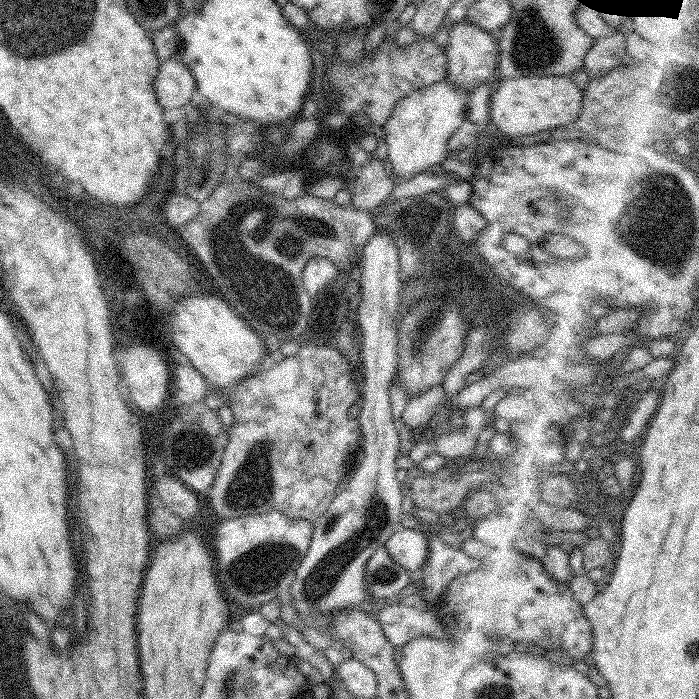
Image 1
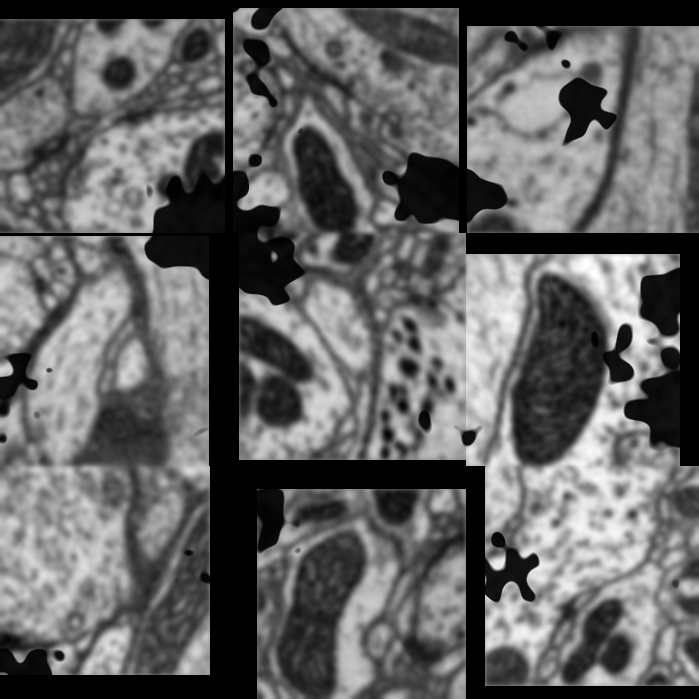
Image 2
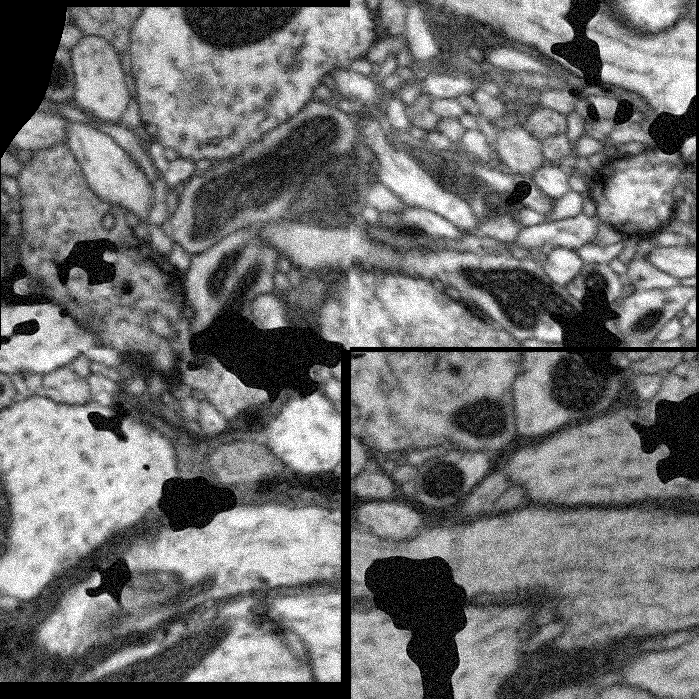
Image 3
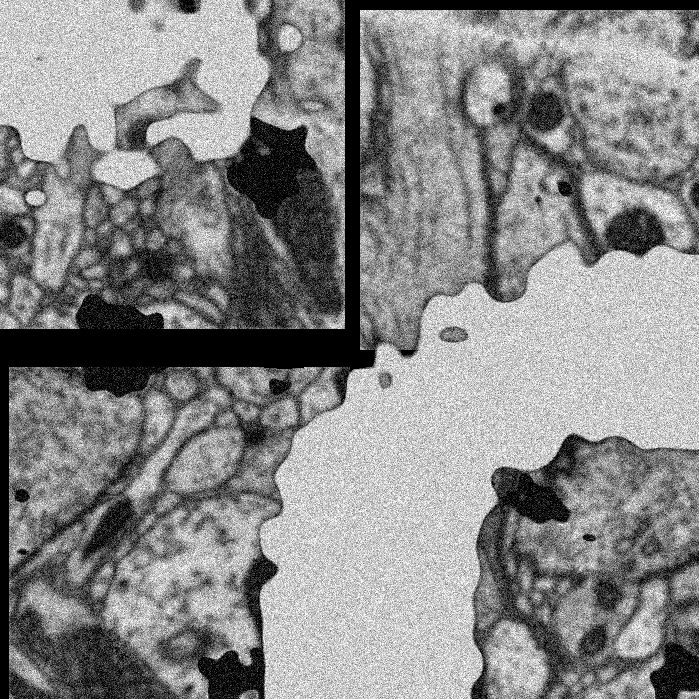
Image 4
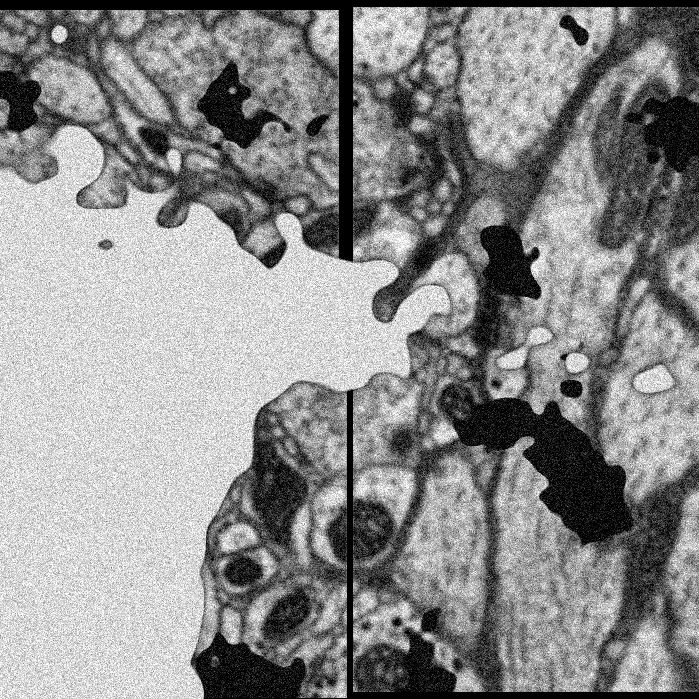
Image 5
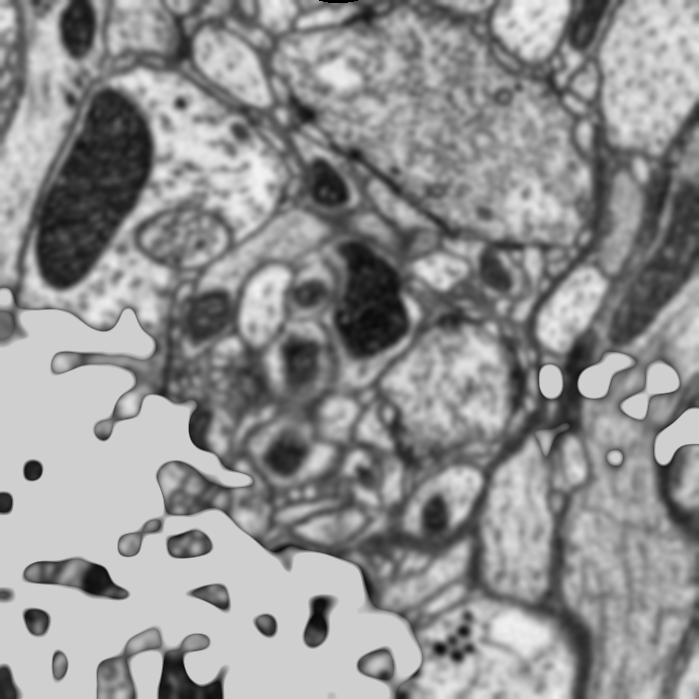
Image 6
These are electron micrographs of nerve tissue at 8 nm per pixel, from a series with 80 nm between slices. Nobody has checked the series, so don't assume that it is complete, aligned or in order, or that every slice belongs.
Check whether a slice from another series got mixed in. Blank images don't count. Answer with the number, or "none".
none

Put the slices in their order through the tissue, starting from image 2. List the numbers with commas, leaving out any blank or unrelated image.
2, 6, 4, 5, 3, 1

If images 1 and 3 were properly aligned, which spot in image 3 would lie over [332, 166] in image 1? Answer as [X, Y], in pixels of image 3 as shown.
[153, 274]

